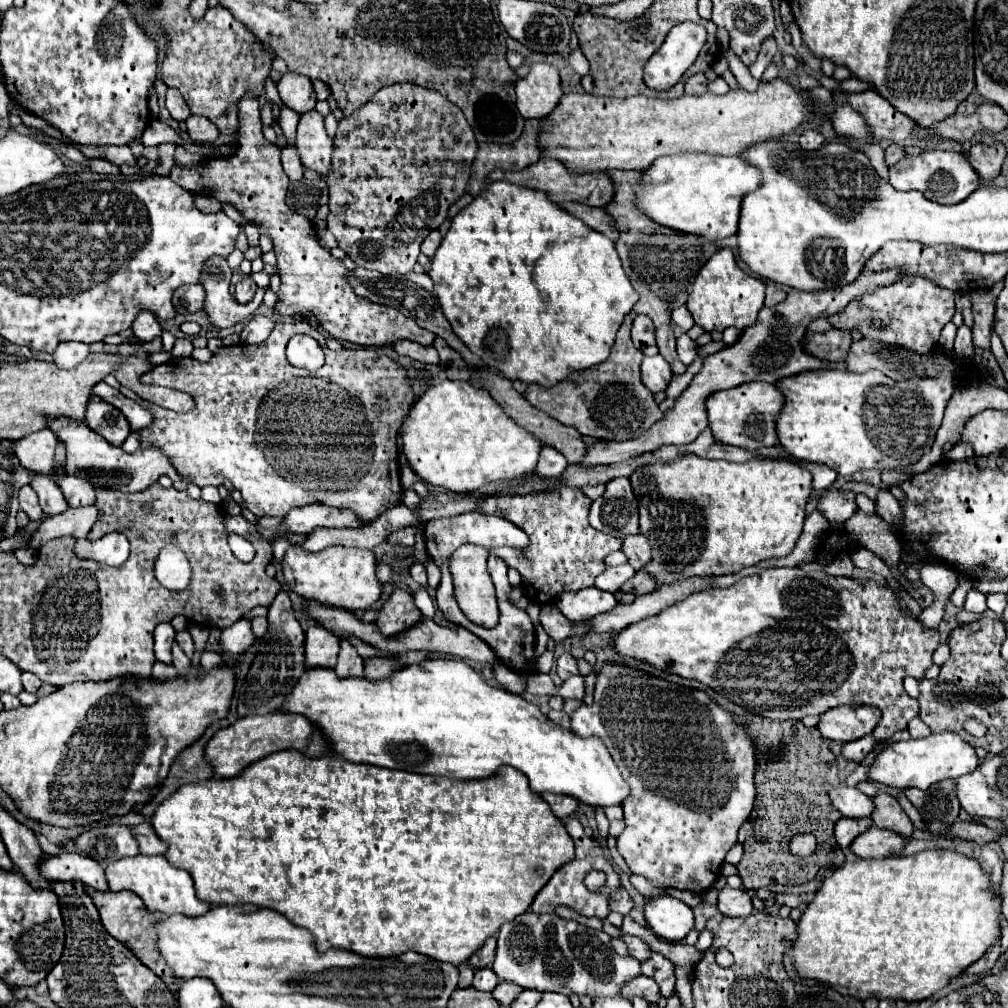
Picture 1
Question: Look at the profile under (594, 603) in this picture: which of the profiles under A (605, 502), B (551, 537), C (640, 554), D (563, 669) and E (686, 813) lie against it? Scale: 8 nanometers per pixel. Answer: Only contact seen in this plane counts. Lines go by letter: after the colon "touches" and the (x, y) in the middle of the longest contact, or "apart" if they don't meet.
A: apart
B: touches (572, 591)
C: apart
D: apart
E: apart

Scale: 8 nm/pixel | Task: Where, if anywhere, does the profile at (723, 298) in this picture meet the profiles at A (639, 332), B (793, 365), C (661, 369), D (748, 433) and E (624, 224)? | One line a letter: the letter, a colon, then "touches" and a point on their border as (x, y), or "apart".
A: apart
B: touches (754, 321)
C: apart
D: apart
E: touches (696, 275)

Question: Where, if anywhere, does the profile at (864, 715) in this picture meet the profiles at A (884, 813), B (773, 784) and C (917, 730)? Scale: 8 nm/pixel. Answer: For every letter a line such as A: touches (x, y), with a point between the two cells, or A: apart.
A: apart
B: touches (822, 735)
C: apart

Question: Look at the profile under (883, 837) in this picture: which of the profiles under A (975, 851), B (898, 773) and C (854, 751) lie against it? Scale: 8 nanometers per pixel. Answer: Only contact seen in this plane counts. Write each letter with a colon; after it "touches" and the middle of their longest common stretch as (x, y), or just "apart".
A: apart
B: apart
C: apart

